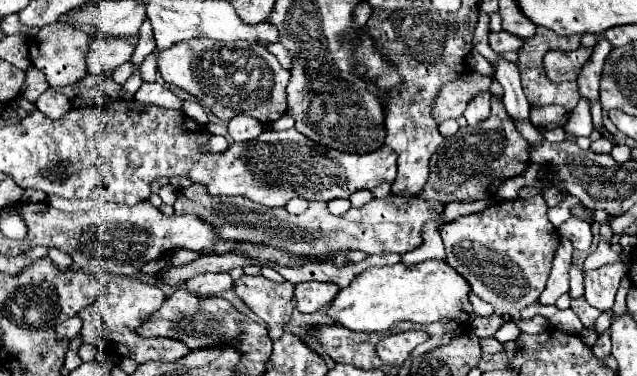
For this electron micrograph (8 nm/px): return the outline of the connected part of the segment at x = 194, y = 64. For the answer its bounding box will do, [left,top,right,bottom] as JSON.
[158,38,290,124]

